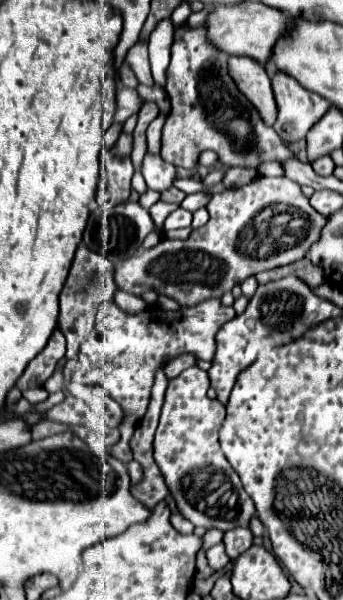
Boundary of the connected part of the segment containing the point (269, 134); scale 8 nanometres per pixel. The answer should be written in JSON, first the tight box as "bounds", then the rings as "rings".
{"bounds":[162,27,294,169],"rings":[[[178,27],[174,31],[170,55],[172,61],[166,83],[170,113],[162,131],[162,159],[176,167],[194,169],[200,153],[212,149],[222,165],[256,169],[264,161],[284,161],[294,157],[276,131],[264,125],[256,107],[238,91],[236,83],[228,75],[230,55],[208,43],[206,27]]]}

